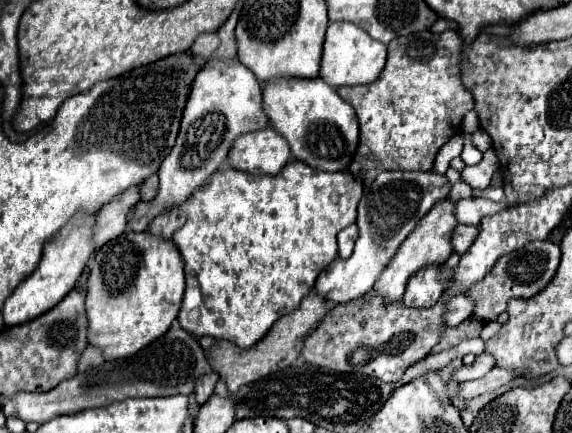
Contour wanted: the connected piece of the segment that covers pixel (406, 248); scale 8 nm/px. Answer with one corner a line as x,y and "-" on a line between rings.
450,196
440,202
440,206
434,206
418,224
416,228
408,234
408,238
402,242
398,254
394,256
394,260
388,264
388,268
382,272
380,280
376,282
374,286
374,292
380,292
384,294
388,300
400,300
402,294
404,294
404,288
406,288
406,282
408,278
418,272
420,268
428,266
428,264
444,264
450,254
454,252
452,250
452,242
450,242
450,236
452,236
452,230
458,226
458,220
454,216
454,210
456,210
456,202
450,200

